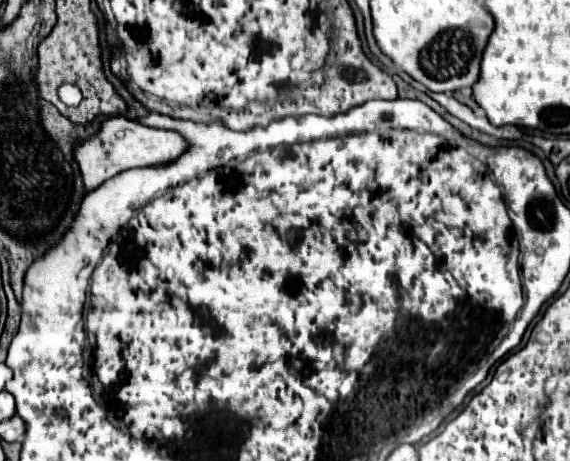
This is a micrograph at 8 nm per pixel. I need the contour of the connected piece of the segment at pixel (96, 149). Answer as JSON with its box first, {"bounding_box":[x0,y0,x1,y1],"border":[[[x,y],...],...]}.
{"bounding_box":[75,115,189,191],"border":[[[123,115],[111,117],[101,125],[101,131],[89,137],[85,143],[75,147],[75,159],[81,167],[85,187],[89,191],[101,187],[107,179],[133,169],[133,167],[157,167],[179,159],[189,149],[189,143],[177,131],[147,127],[139,121],[127,119]]]}

